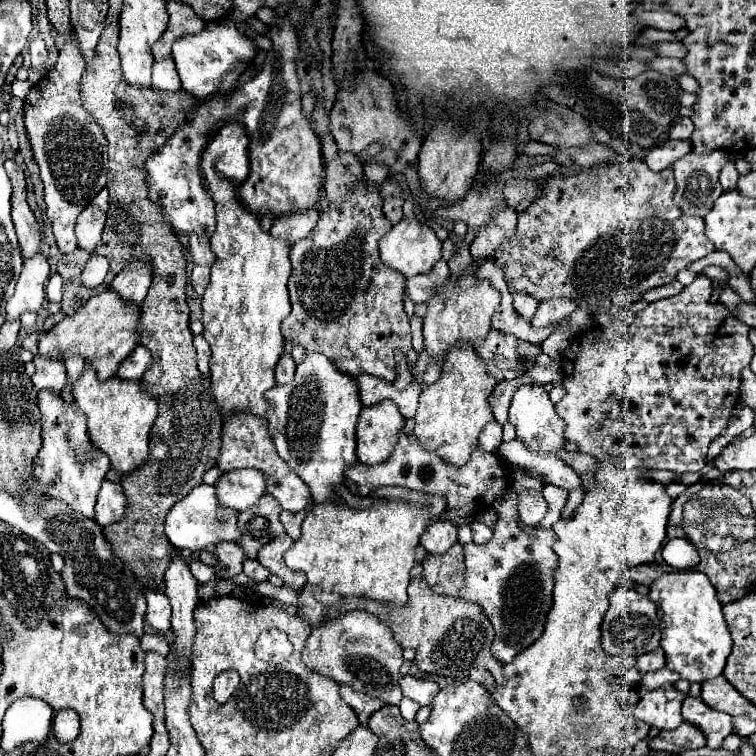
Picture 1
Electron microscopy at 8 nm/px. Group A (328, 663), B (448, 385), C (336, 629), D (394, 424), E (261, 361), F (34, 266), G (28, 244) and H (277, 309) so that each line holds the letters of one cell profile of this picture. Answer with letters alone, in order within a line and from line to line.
A C
B
D
E H
F
G

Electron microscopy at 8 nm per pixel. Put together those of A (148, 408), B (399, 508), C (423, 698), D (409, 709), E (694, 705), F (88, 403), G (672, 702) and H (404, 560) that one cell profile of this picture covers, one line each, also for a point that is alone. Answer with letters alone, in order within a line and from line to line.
A F
B H
C
D
E
G

